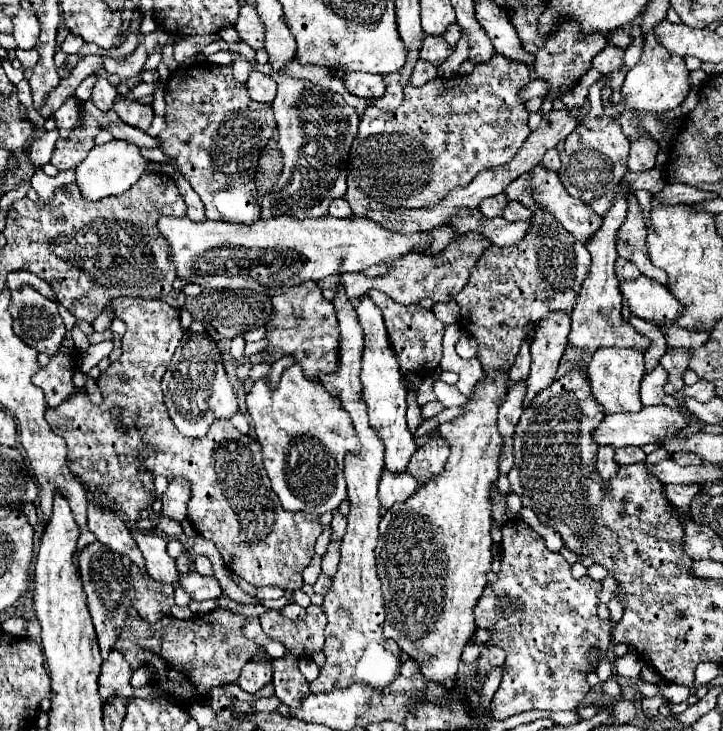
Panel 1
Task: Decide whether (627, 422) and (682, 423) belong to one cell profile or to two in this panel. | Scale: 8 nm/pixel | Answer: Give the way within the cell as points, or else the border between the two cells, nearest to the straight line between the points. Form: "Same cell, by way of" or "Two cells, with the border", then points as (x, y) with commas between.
Same cell, by way of (654, 424)

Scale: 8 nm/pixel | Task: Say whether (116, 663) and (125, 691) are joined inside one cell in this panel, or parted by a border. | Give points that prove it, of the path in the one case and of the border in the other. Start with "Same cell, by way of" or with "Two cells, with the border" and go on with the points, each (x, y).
Same cell, by way of (110, 679)

